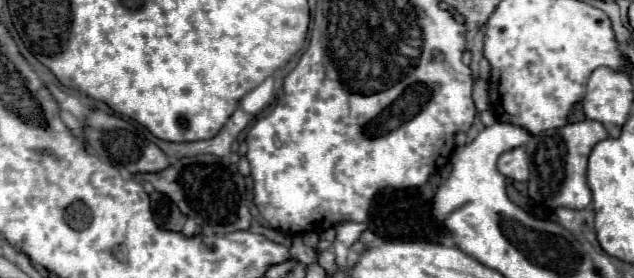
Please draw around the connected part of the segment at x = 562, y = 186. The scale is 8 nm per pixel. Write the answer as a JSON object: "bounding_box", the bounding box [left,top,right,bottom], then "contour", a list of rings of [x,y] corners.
{"bounding_box":[526,120,608,208],"contour":[[[584,120],[584,122],[576,122],[576,124],[566,124],[562,128],[556,128],[556,130],[546,130],[542,134],[536,134],[530,138],[530,142],[526,144],[526,152],[530,154],[532,158],[532,166],[534,166],[534,172],[528,180],[528,194],[530,198],[534,200],[540,200],[552,208],[558,208],[558,206],[566,206],[566,208],[586,208],[590,206],[592,202],[592,192],[588,188],[588,182],[586,182],[586,162],[588,162],[588,156],[592,152],[592,148],[600,142],[600,140],[606,140],[608,138],[608,132],[606,128],[600,124],[600,122],[594,122],[594,120]]]}

